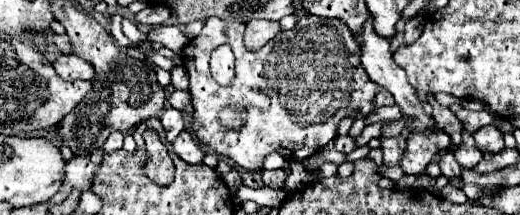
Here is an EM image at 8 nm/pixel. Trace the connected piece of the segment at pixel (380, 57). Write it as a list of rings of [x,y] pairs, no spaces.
[[[369,16],[369,18],[365,20],[363,32],[359,34],[359,42],[361,42],[361,64],[363,64],[365,72],[369,74],[369,78],[371,78],[373,82],[385,86],[385,88],[393,94],[395,102],[401,106],[403,116],[413,116],[413,118],[415,118],[413,130],[415,130],[415,132],[427,132],[427,130],[435,128],[433,118],[429,118],[429,116],[423,112],[423,106],[421,106],[419,98],[417,98],[417,94],[415,94],[415,88],[409,84],[409,80],[407,80],[407,76],[405,76],[405,70],[403,70],[401,66],[397,66],[397,62],[393,60],[393,52],[391,52],[389,40],[383,38],[383,36],[379,36],[379,34],[375,34],[375,30],[373,30],[373,16]]]

